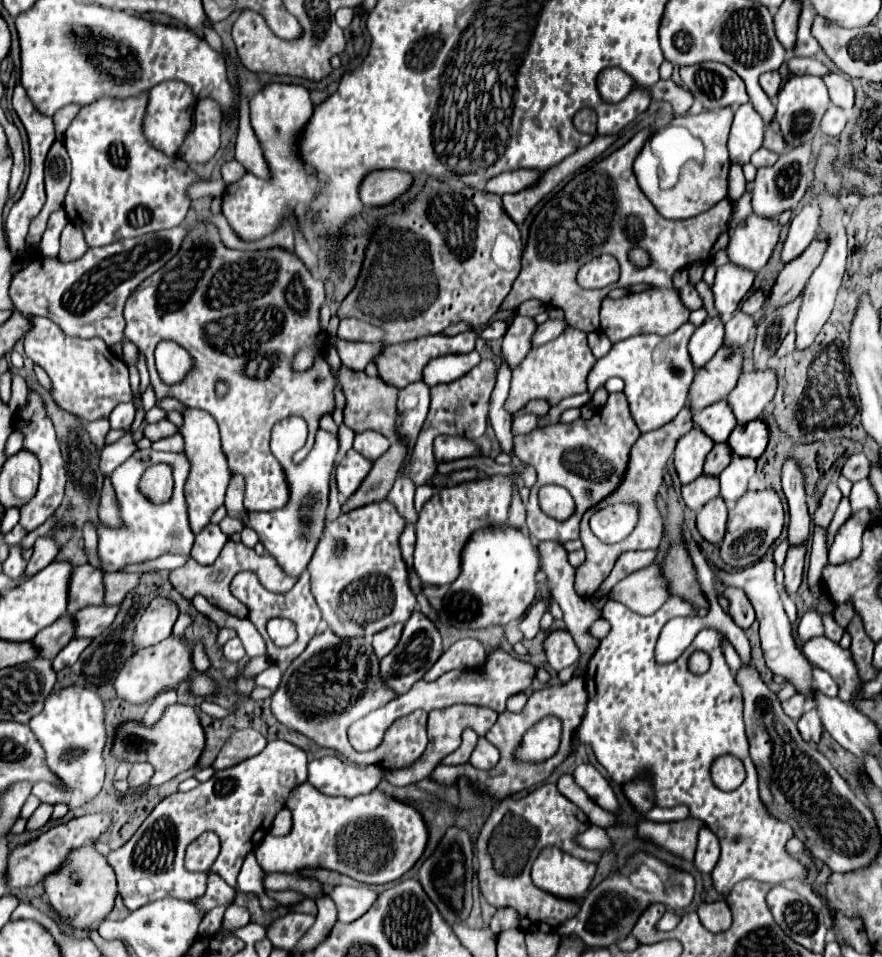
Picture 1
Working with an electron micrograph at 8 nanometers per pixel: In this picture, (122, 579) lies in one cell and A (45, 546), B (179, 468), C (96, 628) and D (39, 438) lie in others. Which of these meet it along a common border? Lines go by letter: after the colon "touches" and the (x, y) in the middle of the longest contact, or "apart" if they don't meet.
A: apart
B: touches (113, 572)
C: touches (111, 604)
D: apart

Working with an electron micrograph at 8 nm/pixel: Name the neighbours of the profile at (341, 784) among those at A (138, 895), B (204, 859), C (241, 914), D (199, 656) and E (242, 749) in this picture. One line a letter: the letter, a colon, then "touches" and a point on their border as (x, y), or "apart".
A: touches (307, 771)
B: apart
C: apart
D: apart
E: apart

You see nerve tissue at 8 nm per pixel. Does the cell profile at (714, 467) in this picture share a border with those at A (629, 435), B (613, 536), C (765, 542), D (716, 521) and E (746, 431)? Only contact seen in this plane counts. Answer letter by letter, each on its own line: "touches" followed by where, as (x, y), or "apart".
A: apart
B: apart
C: apart
D: apart
E: touches (729, 448)

